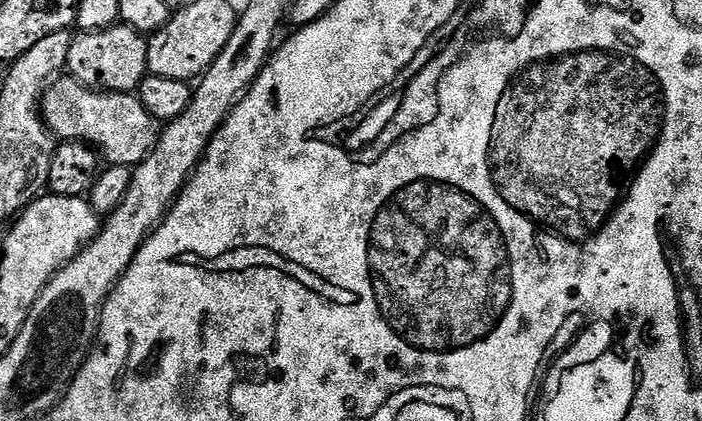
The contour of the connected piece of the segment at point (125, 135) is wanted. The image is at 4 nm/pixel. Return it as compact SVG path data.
M64 74L45 87L38 100L38 112L44 127L57 141L74 140L90 144L109 165L141 164L156 147L157 125L136 94L96 92Z

